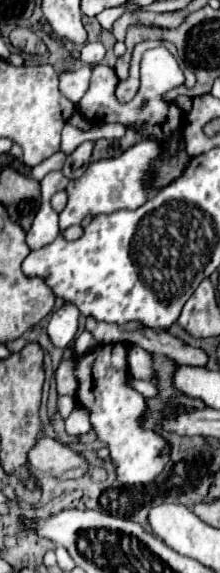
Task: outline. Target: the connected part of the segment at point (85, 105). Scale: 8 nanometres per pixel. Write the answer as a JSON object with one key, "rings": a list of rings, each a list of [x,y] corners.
{"rings":[[[155,47],[143,55],[139,75],[141,75],[141,87],[137,91],[137,95],[131,101],[121,103],[115,97],[115,87],[117,87],[119,79],[115,75],[113,67],[95,65],[93,75],[91,75],[91,85],[89,85],[87,93],[83,95],[79,109],[81,109],[83,117],[93,125],[123,123],[125,127],[137,127],[143,133],[143,137],[155,139],[161,147],[165,147],[165,143],[167,143],[169,153],[175,153],[177,151],[177,135],[179,135],[181,123],[183,123],[183,113],[179,111],[179,107],[175,103],[163,101],[163,93],[167,93],[173,87],[183,85],[183,81],[185,81],[183,71],[179,69],[175,57],[165,47]]]}

